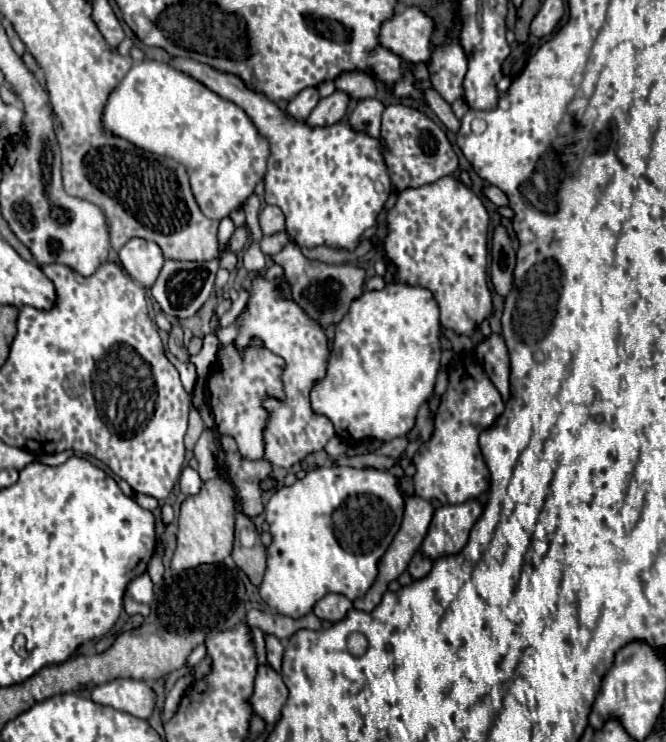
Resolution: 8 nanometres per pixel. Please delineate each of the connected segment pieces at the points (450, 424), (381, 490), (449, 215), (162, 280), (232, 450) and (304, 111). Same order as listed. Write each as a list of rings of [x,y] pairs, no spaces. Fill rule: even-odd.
[[[458,356],[454,366],[448,370],[448,388],[442,394],[434,416],[434,434],[428,442],[420,444],[412,458],[416,466],[416,496],[438,502],[466,502],[468,498],[478,498],[484,494],[488,490],[488,468],[478,446],[478,436],[482,428],[492,426],[502,410],[504,400],[496,386],[492,386],[492,380],[484,368],[468,356]]]
[[[316,468],[292,486],[280,488],[266,504],[266,522],[270,524],[272,544],[268,546],[268,568],[264,582],[260,584],[262,600],[276,610],[292,618],[300,618],[312,612],[312,606],[326,594],[338,592],[350,600],[362,598],[376,580],[378,560],[388,550],[392,538],[400,528],[404,514],[404,496],[398,490],[396,478],[386,470],[376,468]]]
[[[444,176],[432,184],[406,188],[398,194],[396,206],[388,212],[388,236],[384,240],[386,256],[398,268],[398,280],[404,284],[428,288],[438,306],[440,322],[456,334],[470,336],[478,324],[492,314],[492,296],[486,284],[486,242],[488,242],[488,212],[482,200],[452,176]]]
[[[218,258],[208,260],[208,262],[178,262],[178,260],[166,260],[164,268],[158,276],[158,280],[152,284],[152,296],[154,300],[160,304],[160,310],[170,316],[170,318],[190,318],[194,316],[202,304],[208,300],[212,286],[214,286],[214,278],[216,278],[216,270],[218,270]]]
[[[222,436],[220,444],[226,454],[226,474],[240,498],[242,512],[248,516],[258,516],[262,512],[260,480],[264,480],[270,474],[272,464],[268,460],[248,460],[240,456],[236,442],[228,436]]]
[[[304,88],[302,92],[296,94],[296,98],[292,98],[292,100],[288,102],[286,112],[288,112],[290,116],[294,116],[296,120],[306,120],[306,118],[310,116],[310,112],[314,110],[314,106],[316,106],[318,100],[320,100],[318,88]]]

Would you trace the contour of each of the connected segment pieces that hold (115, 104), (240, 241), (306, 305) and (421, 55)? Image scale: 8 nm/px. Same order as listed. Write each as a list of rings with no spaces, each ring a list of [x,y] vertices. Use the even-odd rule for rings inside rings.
[[[158,60],[134,64],[108,96],[102,124],[108,132],[126,138],[142,150],[184,164],[194,198],[208,218],[222,220],[242,208],[254,186],[264,178],[268,142],[258,134],[244,110],[172,64]]]
[[[242,226],[242,228],[236,228],[236,230],[234,230],[234,234],[230,236],[226,248],[228,248],[230,252],[240,252],[240,250],[246,246],[246,242],[248,242],[248,230]]]
[[[288,242],[282,252],[272,256],[272,260],[284,268],[284,278],[292,284],[292,300],[324,330],[328,330],[332,324],[338,324],[348,314],[352,300],[362,294],[366,272],[354,264],[332,266],[324,262],[310,262],[302,256],[294,242]]]
[[[406,8],[382,24],[378,44],[404,58],[404,62],[416,64],[430,60],[430,36],[432,20],[418,8]]]

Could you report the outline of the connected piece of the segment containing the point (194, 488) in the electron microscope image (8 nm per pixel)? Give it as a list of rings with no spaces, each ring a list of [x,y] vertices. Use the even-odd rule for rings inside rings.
[[[186,466],[182,470],[182,476],[180,476],[180,490],[186,496],[192,496],[192,494],[198,494],[200,492],[200,486],[202,486],[202,480],[200,480],[198,472],[192,470],[190,466]]]

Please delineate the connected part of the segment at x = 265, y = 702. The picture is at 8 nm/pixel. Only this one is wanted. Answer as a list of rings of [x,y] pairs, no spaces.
[[[258,664],[258,674],[254,682],[254,694],[250,696],[250,706],[264,722],[274,724],[280,718],[280,710],[288,698],[288,688],[284,686],[280,674],[268,664]]]

